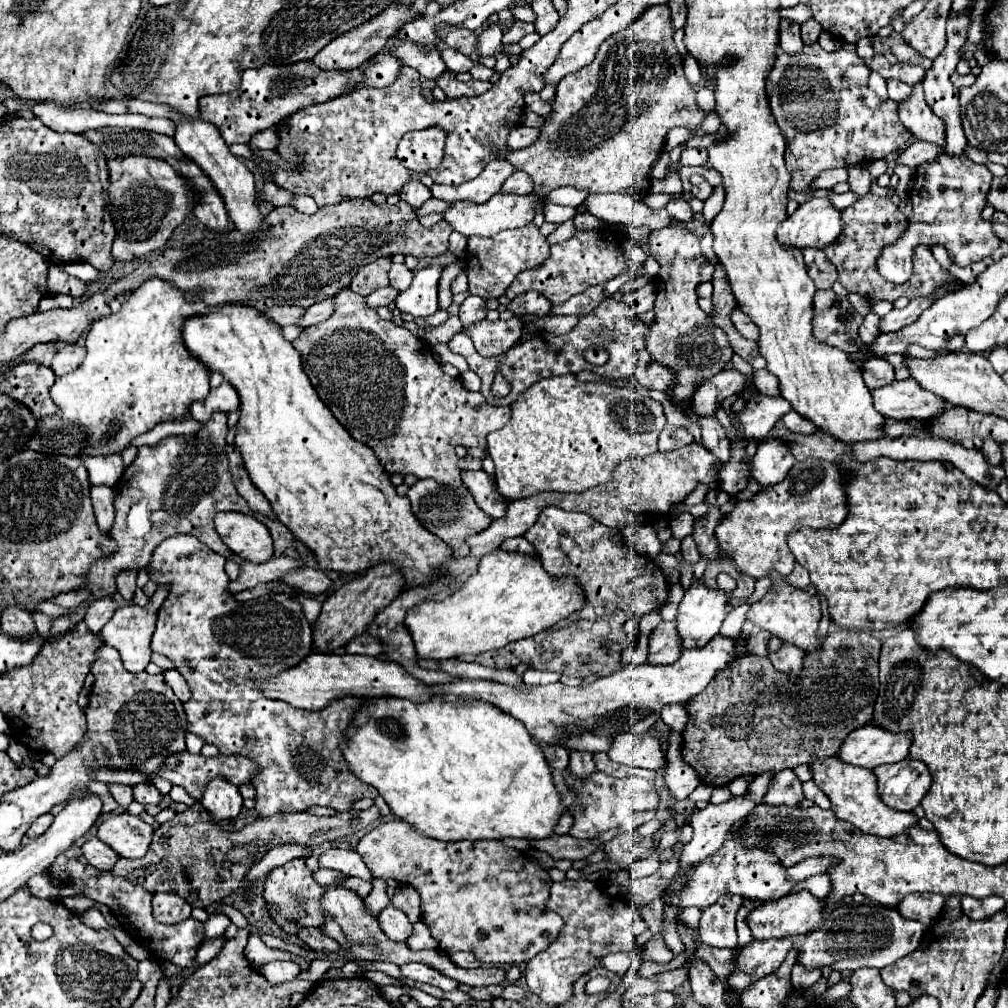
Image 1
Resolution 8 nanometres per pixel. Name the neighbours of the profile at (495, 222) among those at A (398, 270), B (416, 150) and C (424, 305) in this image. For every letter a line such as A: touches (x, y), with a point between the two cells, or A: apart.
A: apart
B: apart
C: apart

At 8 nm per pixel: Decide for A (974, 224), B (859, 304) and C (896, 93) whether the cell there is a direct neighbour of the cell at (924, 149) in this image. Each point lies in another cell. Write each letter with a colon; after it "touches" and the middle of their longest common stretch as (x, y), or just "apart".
A: touches (929, 161)
B: apart
C: apart

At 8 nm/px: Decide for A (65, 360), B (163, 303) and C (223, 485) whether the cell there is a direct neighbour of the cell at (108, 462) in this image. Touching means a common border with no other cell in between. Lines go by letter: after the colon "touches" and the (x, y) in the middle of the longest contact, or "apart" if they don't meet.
A: apart
B: touches (100, 454)
C: touches (119, 479)

